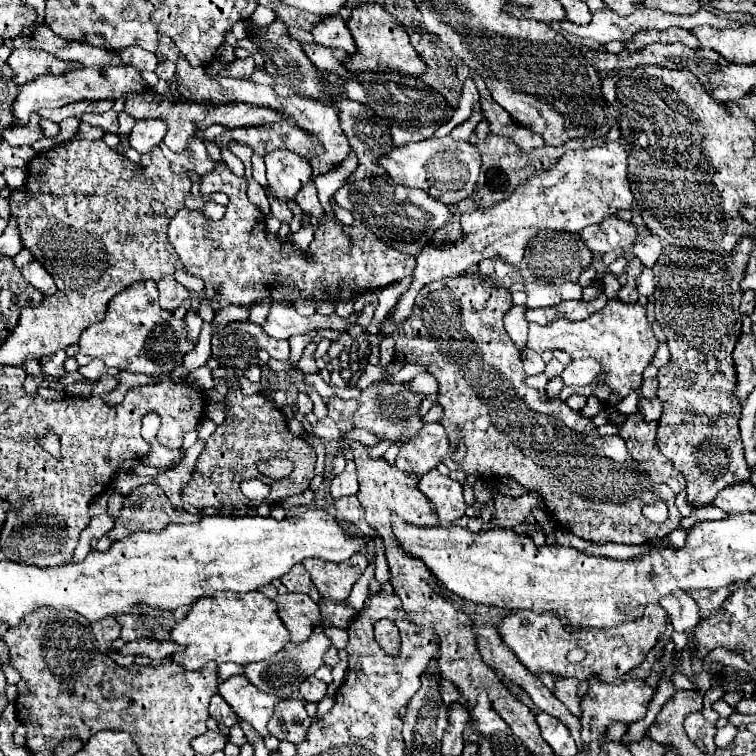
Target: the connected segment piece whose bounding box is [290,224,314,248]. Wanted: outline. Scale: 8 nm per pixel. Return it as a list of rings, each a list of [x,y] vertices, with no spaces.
[[[308,224],[308,226],[302,226],[296,234],[292,234],[290,238],[292,238],[292,242],[298,246],[298,248],[306,248],[308,246],[308,242],[312,240],[312,234],[314,234],[314,230],[312,230],[312,226]]]

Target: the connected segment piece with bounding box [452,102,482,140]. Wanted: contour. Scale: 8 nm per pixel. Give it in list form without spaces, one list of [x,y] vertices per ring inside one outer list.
[[[476,102],[476,104],[474,104],[474,110],[472,110],[472,116],[470,116],[466,122],[458,124],[458,126],[452,130],[452,138],[454,138],[454,140],[466,140],[466,138],[470,138],[472,132],[476,130],[476,126],[480,124],[480,120],[482,120],[482,108],[480,108],[480,104]]]

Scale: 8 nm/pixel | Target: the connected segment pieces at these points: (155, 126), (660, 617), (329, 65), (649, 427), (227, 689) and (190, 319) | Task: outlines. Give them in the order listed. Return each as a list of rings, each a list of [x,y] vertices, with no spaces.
[[[138,120],[130,132],[130,146],[140,154],[148,154],[164,140],[166,130],[162,120]]]
[[[657,604],[649,609],[647,607],[641,618],[614,628],[588,627],[568,630],[552,614],[542,616],[524,610],[504,616],[498,624],[498,634],[502,642],[516,654],[516,658],[534,676],[548,672],[556,678],[578,678],[578,680],[596,678],[602,682],[616,682],[624,674],[634,670],[640,662],[644,662],[646,654],[654,648],[656,640],[664,632],[667,618],[666,611]]]
[[[302,44],[304,54],[312,60],[312,64],[322,72],[336,72],[338,76],[350,76],[350,72],[340,64],[348,58],[348,54],[340,48],[324,48],[320,44]]]
[[[630,414],[626,422],[620,426],[620,436],[626,446],[632,450],[632,458],[644,466],[650,478],[656,484],[668,484],[676,494],[686,488],[684,476],[674,468],[674,464],[660,454],[656,448],[656,422],[644,422],[642,414]]]
[[[232,676],[226,682],[222,682],[218,694],[230,704],[230,708],[240,720],[246,720],[260,734],[268,736],[266,724],[274,714],[276,704],[282,700],[280,696],[254,688],[244,676]]]
[[[188,310],[184,320],[186,320],[186,326],[188,326],[188,340],[192,340],[192,344],[196,344],[198,336],[200,336],[200,324],[202,324],[202,320],[192,310]]]

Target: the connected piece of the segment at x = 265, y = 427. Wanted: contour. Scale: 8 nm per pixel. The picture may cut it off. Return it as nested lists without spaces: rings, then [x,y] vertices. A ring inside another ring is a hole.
[[[218,368],[214,370],[214,378],[234,380],[234,387],[222,401],[226,408],[226,420],[214,430],[214,434],[208,438],[204,446],[204,452],[198,456],[192,480],[182,488],[182,500],[198,508],[246,504],[248,500],[240,492],[240,482],[246,478],[260,478],[254,462],[262,458],[268,460],[268,456],[290,458],[294,464],[294,472],[280,482],[274,482],[272,478],[266,476],[262,478],[262,482],[270,486],[270,496],[266,498],[266,502],[278,504],[282,498],[288,498],[292,494],[302,494],[310,486],[310,480],[314,478],[314,464],[316,464],[314,448],[288,432],[284,414],[272,406],[270,398],[266,398],[261,393],[242,396],[238,378],[230,370]]]

